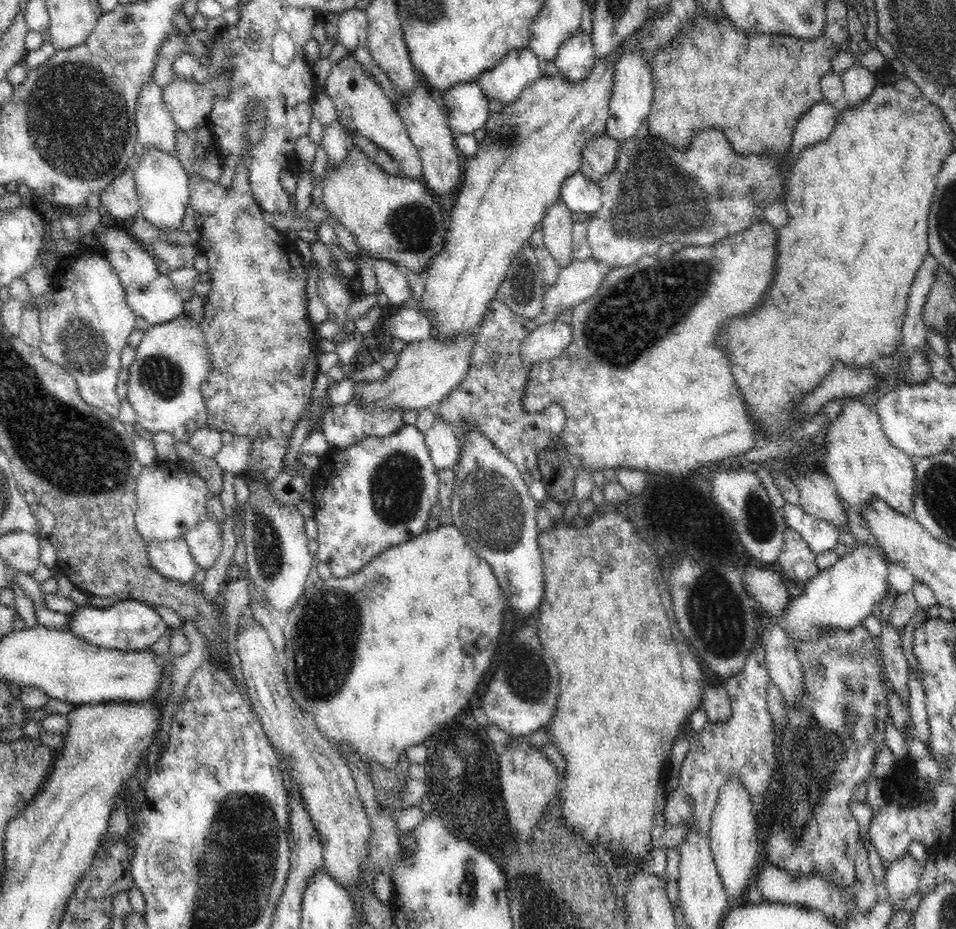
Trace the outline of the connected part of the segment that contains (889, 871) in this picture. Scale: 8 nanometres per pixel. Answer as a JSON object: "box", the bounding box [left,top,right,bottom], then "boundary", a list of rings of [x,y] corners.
{"box":[884,855,923,906],"boundary":[[[909,855],[896,860],[886,869],[884,884],[886,885],[886,900],[895,906],[900,906],[904,898],[910,898],[918,891],[918,884],[923,874],[923,864],[912,859]]]}

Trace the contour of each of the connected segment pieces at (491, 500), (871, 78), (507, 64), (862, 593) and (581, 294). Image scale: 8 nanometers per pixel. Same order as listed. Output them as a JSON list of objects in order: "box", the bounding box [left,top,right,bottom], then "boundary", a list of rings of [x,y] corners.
[{"box":[451,426,544,620],"boundary":[[[469,426],[470,431],[465,434],[465,444],[464,449],[460,452],[462,458],[457,462],[454,471],[456,477],[455,491],[454,496],[452,497],[451,502],[451,515],[453,518],[453,524],[456,525],[460,532],[463,534],[465,541],[478,553],[480,558],[483,558],[491,566],[494,577],[497,578],[503,594],[506,596],[507,601],[510,602],[510,606],[514,610],[518,610],[518,616],[524,620],[524,618],[532,619],[537,618],[538,612],[532,612],[532,610],[538,610],[541,600],[544,595],[544,575],[543,575],[543,556],[541,555],[539,549],[539,534],[536,531],[536,509],[537,501],[528,494],[528,485],[524,480],[522,480],[522,473],[519,471],[519,468],[510,461],[507,457],[504,457],[500,450],[496,449],[496,446],[492,445],[492,441],[488,440],[488,437],[482,432],[473,430],[473,427]]]},{"box":[840,65,876,106],"boundary":[[[852,65],[846,69],[840,78],[844,83],[845,99],[847,106],[860,104],[876,86],[875,73],[870,73],[862,65]]]},{"box":[475,47,543,104],"boundary":[[[522,47],[512,49],[504,55],[504,58],[492,68],[492,70],[479,74],[475,81],[480,85],[484,96],[488,100],[496,99],[502,104],[510,104],[514,99],[520,96],[520,93],[528,88],[531,84],[534,84],[535,80],[538,80],[543,74],[540,71],[540,60],[534,51],[530,47]]]},{"box":[776,543,888,645],"boundary":[[[860,543],[850,554],[844,558],[839,558],[836,564],[826,570],[821,570],[814,578],[811,578],[806,584],[806,590],[798,596],[792,598],[789,605],[776,617],[777,622],[788,635],[790,642],[795,645],[800,640],[813,640],[814,637],[820,636],[820,632],[830,628],[851,629],[854,626],[864,622],[866,616],[874,614],[872,606],[878,604],[884,598],[888,585],[886,584],[886,562],[876,554],[866,543]]]},{"box":[534,258,610,327],"boundary":[[[593,258],[585,261],[573,260],[568,266],[561,268],[555,284],[547,287],[547,291],[543,294],[542,312],[534,319],[537,327],[557,322],[563,310],[573,311],[577,304],[594,294],[609,272],[610,266],[604,266]]]}]

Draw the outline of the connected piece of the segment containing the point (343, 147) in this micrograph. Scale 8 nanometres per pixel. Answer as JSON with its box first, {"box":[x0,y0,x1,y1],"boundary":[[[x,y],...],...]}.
{"box":[320,120,351,168],"boundary":[[[334,120],[324,127],[320,152],[327,155],[328,168],[338,168],[348,156],[351,147],[351,140],[347,137],[347,131],[340,121]]]}

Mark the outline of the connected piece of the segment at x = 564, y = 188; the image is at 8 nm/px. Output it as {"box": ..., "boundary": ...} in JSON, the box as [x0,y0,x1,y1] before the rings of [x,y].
{"box":[561,172,602,212],"boundary":[[[574,172],[561,185],[561,200],[571,212],[596,212],[602,204],[600,185],[581,172]]]}

